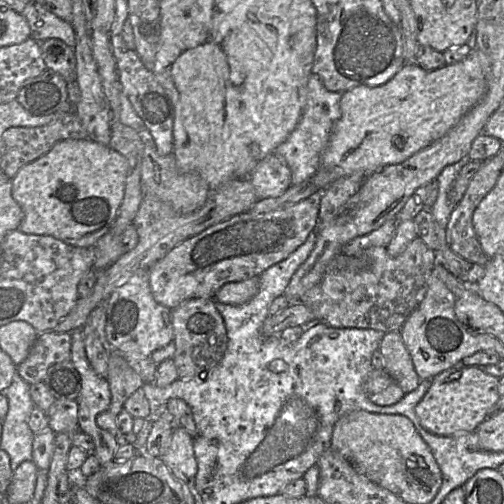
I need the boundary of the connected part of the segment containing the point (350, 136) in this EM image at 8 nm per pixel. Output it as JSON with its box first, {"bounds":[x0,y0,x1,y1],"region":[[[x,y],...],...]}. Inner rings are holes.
{"bounds":[320,49,490,176],"region":[[[472,49],[460,62],[436,70],[425,70],[415,62],[404,63],[385,84],[357,86],[342,94],[341,117],[335,123],[328,145],[321,156],[320,167],[340,167],[345,176],[371,174],[385,166],[399,164],[419,152],[419,147],[431,139],[440,139],[462,117],[481,101],[487,90],[490,60],[481,50]]]}

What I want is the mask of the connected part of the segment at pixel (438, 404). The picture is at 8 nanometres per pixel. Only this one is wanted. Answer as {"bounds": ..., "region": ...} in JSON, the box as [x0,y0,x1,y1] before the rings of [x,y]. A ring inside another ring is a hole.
{"bounds":[415,365,500,436],"region":[[[457,365],[431,380],[430,388],[415,407],[415,413],[421,426],[432,434],[451,436],[457,433],[473,433],[490,416],[491,409],[500,398],[498,383],[499,378],[486,373],[482,367]]]}

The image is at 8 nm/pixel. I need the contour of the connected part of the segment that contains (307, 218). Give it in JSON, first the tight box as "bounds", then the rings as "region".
{"bounds":[149,196,319,309],"region":[[[319,196],[267,213],[251,211],[232,216],[173,248],[149,269],[155,301],[168,309],[194,298],[214,298],[226,284],[258,277],[283,261],[317,229]]]}

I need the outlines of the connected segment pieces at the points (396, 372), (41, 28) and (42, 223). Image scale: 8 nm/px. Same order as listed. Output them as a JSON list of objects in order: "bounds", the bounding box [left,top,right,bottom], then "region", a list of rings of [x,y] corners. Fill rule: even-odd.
[{"bounds":[379,331,419,394],"region":[[[400,331],[384,334],[379,346],[384,357],[384,370],[400,386],[405,394],[415,390],[419,383],[411,356],[405,347]]]},{"bounds":[21,1,75,46],"region":[[[30,1],[21,12],[30,27],[30,38],[42,42],[49,38],[62,40],[68,46],[75,46],[75,32],[71,22],[67,22],[42,5]]]},{"bounds":[12,139,128,247],"region":[[[65,139],[47,154],[22,167],[12,179],[12,195],[24,212],[18,230],[49,235],[77,247],[92,247],[109,232],[125,195],[128,160],[95,141]]]}]

